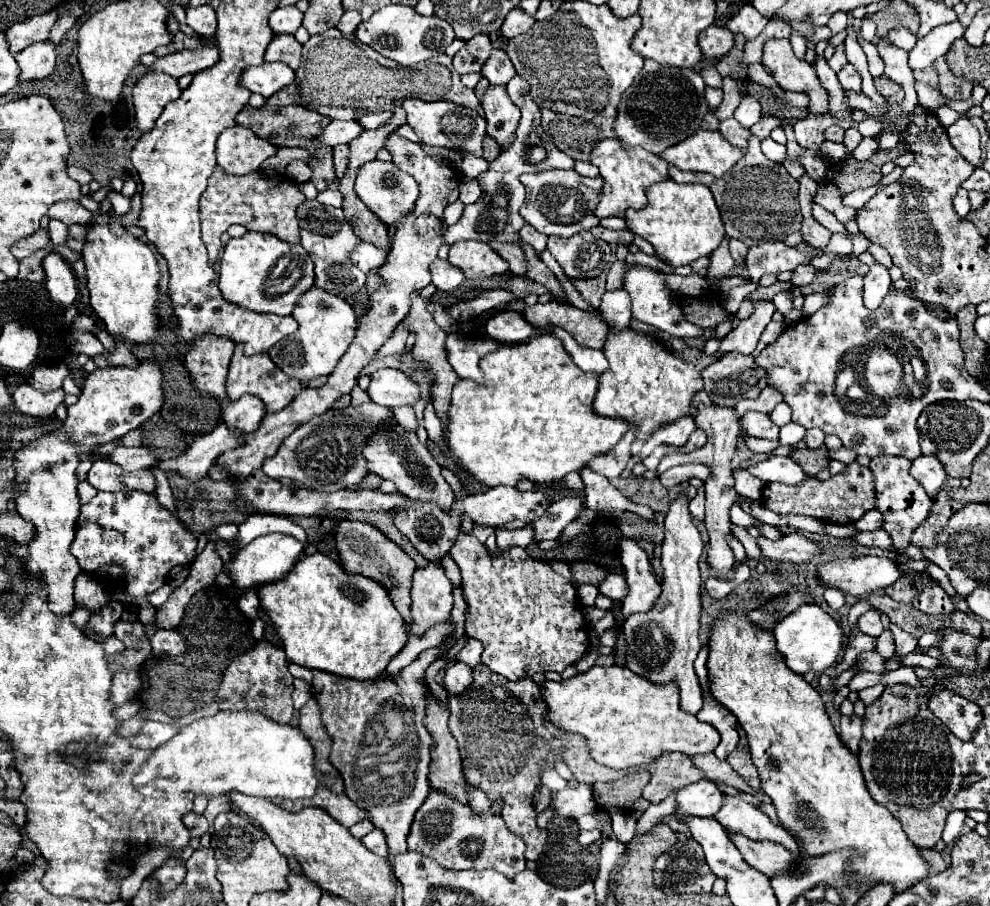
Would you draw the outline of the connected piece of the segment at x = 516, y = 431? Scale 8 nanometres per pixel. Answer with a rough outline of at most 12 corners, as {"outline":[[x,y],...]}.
{"outline":[[551,334],[453,386],[443,440],[489,488],[563,480],[625,420]]}

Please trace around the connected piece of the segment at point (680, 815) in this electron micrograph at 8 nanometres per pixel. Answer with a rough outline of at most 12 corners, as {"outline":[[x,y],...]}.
{"outline":[[699,780],[677,790],[675,818],[711,818],[725,794]]}

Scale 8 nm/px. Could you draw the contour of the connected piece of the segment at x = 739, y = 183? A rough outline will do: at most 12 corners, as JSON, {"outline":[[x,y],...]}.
{"outline":[[749,152],[701,182],[725,232],[747,246],[783,242],[801,228],[799,184],[779,162]]}

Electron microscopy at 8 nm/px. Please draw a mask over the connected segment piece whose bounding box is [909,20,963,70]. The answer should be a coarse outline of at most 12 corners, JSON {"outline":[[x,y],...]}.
{"outline":[[959,20],[937,26],[909,52],[913,70],[929,68],[957,38]]}

